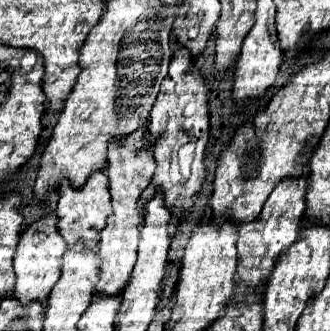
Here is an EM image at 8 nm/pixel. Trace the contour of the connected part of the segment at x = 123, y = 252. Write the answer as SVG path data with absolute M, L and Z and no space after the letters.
M147 127L139 129L139 133L133 133L131 137L125 137L123 141L113 141L109 149L109 191L113 199L113 215L107 219L107 227L101 233L99 239L99 281L95 285L95 295L117 295L123 291L131 277L131 269L137 259L137 241L139 241L139 229L143 225L143 211L137 209L137 201L141 193L151 183L155 171L155 159L151 157L151 141Z

